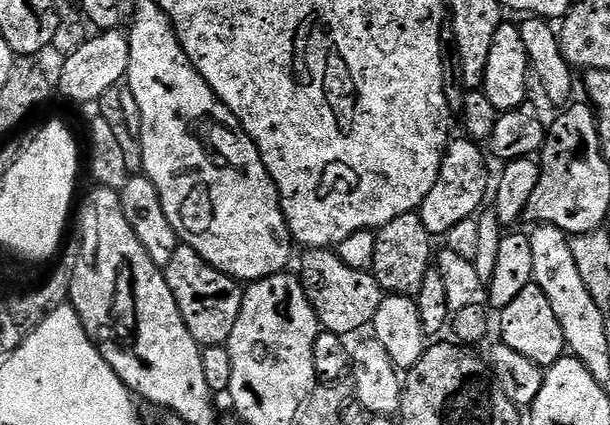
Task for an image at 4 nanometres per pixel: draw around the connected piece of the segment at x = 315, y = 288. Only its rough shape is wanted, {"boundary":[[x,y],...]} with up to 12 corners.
{"boundary":[[309,248],[297,275],[320,325],[350,337],[385,295],[338,251]]}

